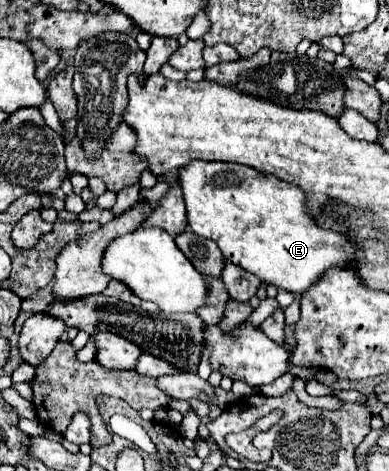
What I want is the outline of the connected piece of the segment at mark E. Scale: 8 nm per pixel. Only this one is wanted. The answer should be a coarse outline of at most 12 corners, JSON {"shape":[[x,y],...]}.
{"shape":[[244,165],[178,169],[188,229],[304,293],[348,241]]}

